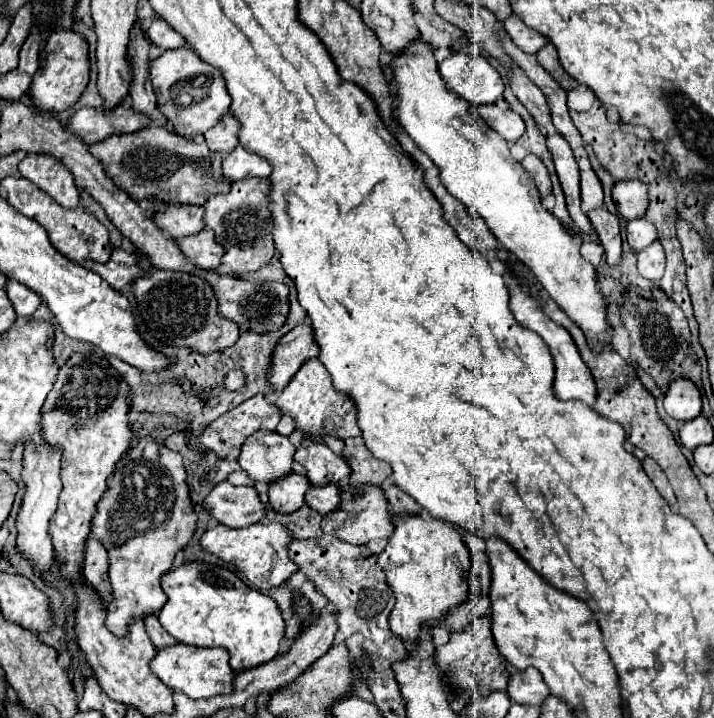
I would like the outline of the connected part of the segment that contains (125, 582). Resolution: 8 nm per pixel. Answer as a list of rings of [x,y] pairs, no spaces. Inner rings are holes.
[[[142,437],[140,443],[132,447],[130,451],[126,451],[116,463],[112,475],[108,477],[108,489],[96,507],[96,515],[92,519],[92,535],[104,547],[96,543],[96,539],[88,539],[86,551],[84,551],[82,573],[84,573],[86,585],[90,585],[100,595],[104,605],[110,603],[106,627],[112,633],[128,635],[128,627],[132,623],[142,621],[146,615],[158,615],[158,611],[164,607],[168,599],[160,587],[160,577],[172,567],[176,553],[188,545],[194,531],[196,531],[196,513],[190,503],[182,457],[170,451],[168,447],[156,443],[152,437]]]

